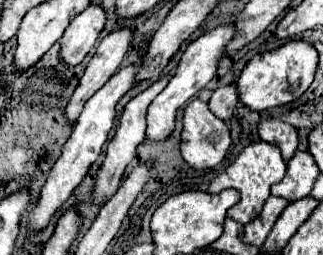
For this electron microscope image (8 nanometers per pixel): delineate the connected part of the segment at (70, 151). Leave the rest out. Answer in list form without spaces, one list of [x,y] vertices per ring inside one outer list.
[[[132,63],[132,65],[126,65],[122,67],[114,77],[108,79],[108,83],[96,91],[96,95],[92,99],[88,99],[88,103],[84,105],[84,111],[80,113],[78,121],[76,121],[76,127],[70,135],[70,139],[66,141],[66,145],[62,147],[62,155],[60,159],[54,163],[44,187],[42,187],[42,193],[40,193],[40,199],[36,203],[36,209],[34,213],[30,215],[30,225],[34,231],[40,231],[48,225],[52,213],[64,205],[64,201],[72,195],[74,187],[84,179],[84,175],[88,173],[90,165],[98,159],[100,151],[102,151],[102,145],[108,141],[108,133],[114,125],[114,117],[116,117],[116,105],[118,101],[136,85],[136,75],[140,71],[142,63]]]

